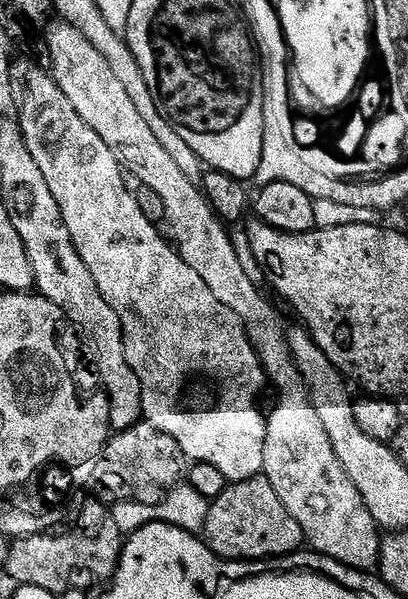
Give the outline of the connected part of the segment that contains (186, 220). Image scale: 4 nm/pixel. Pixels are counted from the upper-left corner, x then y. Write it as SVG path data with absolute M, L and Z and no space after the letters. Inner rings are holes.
M56 21L49 26L46 32L48 40L48 59L50 74L55 79L56 84L66 93L70 100L70 105L74 105L74 110L78 112L78 117L106 141L110 148L110 153L119 161L121 168L129 176L137 179L140 187L149 187L162 197L162 206L166 209L164 223L166 224L167 234L171 242L175 244L180 252L182 261L202 277L210 293L226 309L230 309L242 321L244 331L248 335L249 341L254 345L254 349L260 358L260 366L264 368L264 373L269 384L276 383L280 390L280 404L271 412L267 412L268 428L266 429L266 441L264 442L264 469L263 475L274 485L274 493L282 497L282 505L290 509L290 517L302 525L302 533L307 546L311 550L319 551L326 557L334 557L334 561L342 561L342 565L350 565L359 571L372 571L380 562L380 540L382 538L381 528L377 527L374 517L370 517L370 509L362 501L362 493L354 489L354 481L342 469L338 457L334 453L334 445L330 445L330 437L322 425L322 417L314 410L308 397L308 388L304 386L303 379L300 378L298 369L292 360L292 354L288 349L288 337L285 324L280 324L275 319L276 311L268 304L267 299L260 293L261 288L250 277L246 277L246 269L242 269L242 264L238 261L238 253L234 253L234 245L229 228L212 212L212 207L206 201L203 190L182 169L178 169L170 156L166 154L166 149L162 149L162 144L158 142L158 137L154 137L150 125L146 125L146 120L138 114L136 106L130 102L130 97L126 94L118 81L117 75L110 69L106 57L74 29L74 25L63 21Z

